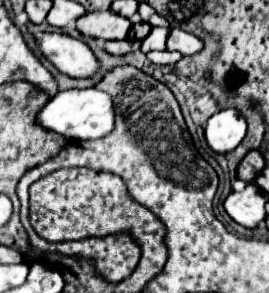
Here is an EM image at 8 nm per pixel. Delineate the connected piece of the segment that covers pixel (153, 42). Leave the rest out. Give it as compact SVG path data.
M153 27L151 33L143 39L141 51L149 53L149 51L163 51L165 43L167 43L167 33L171 33L171 29L163 29L163 27Z

